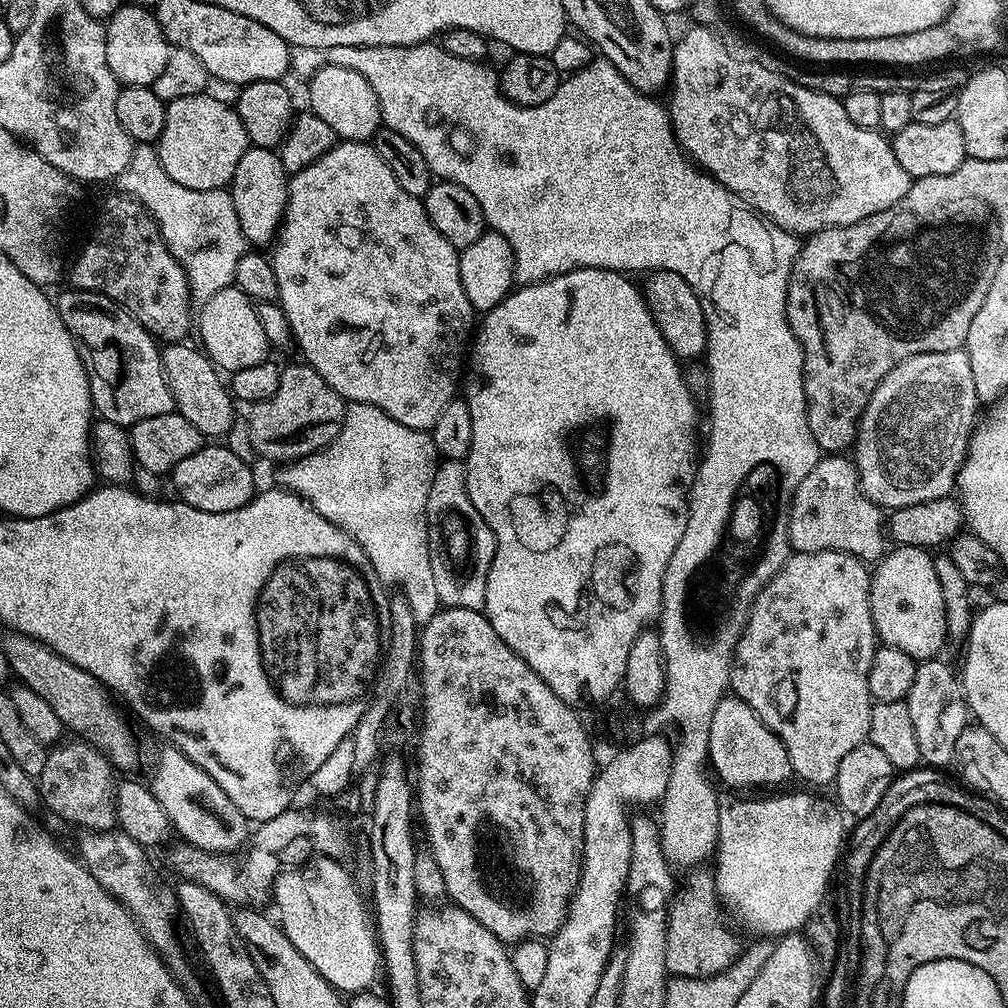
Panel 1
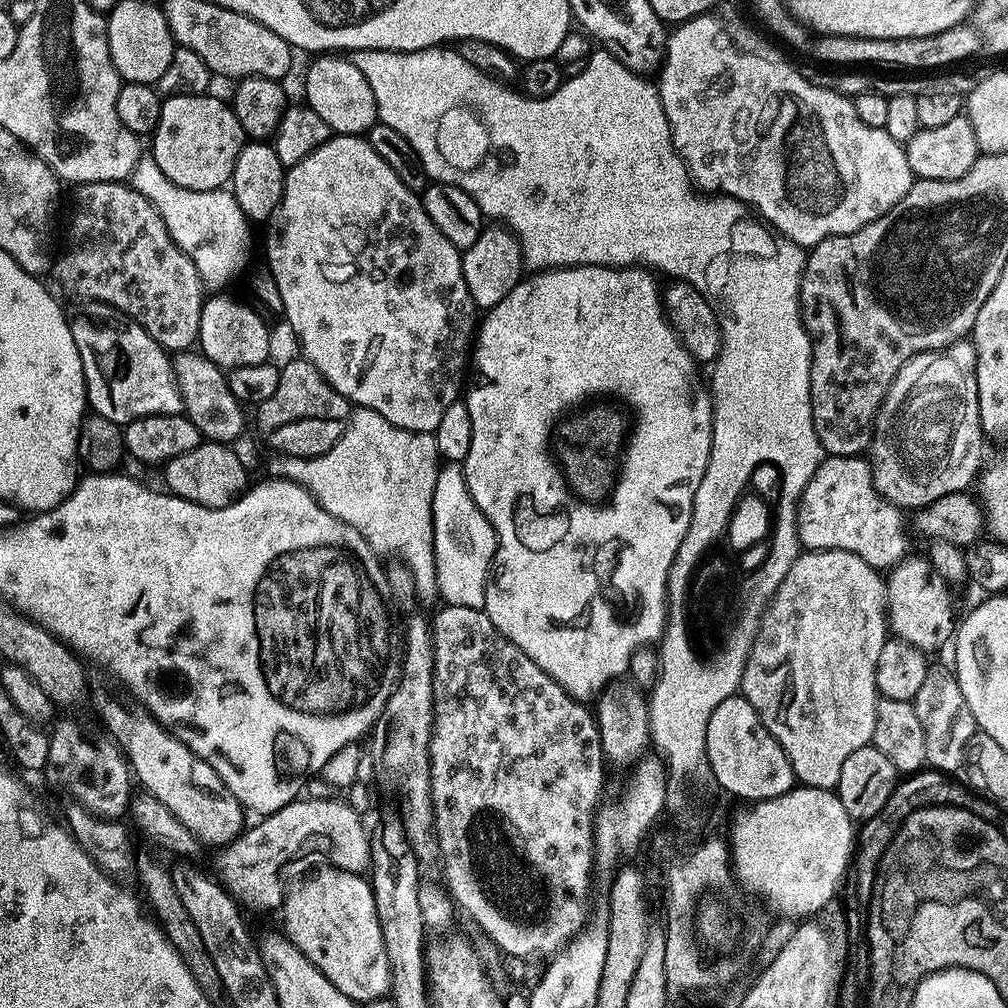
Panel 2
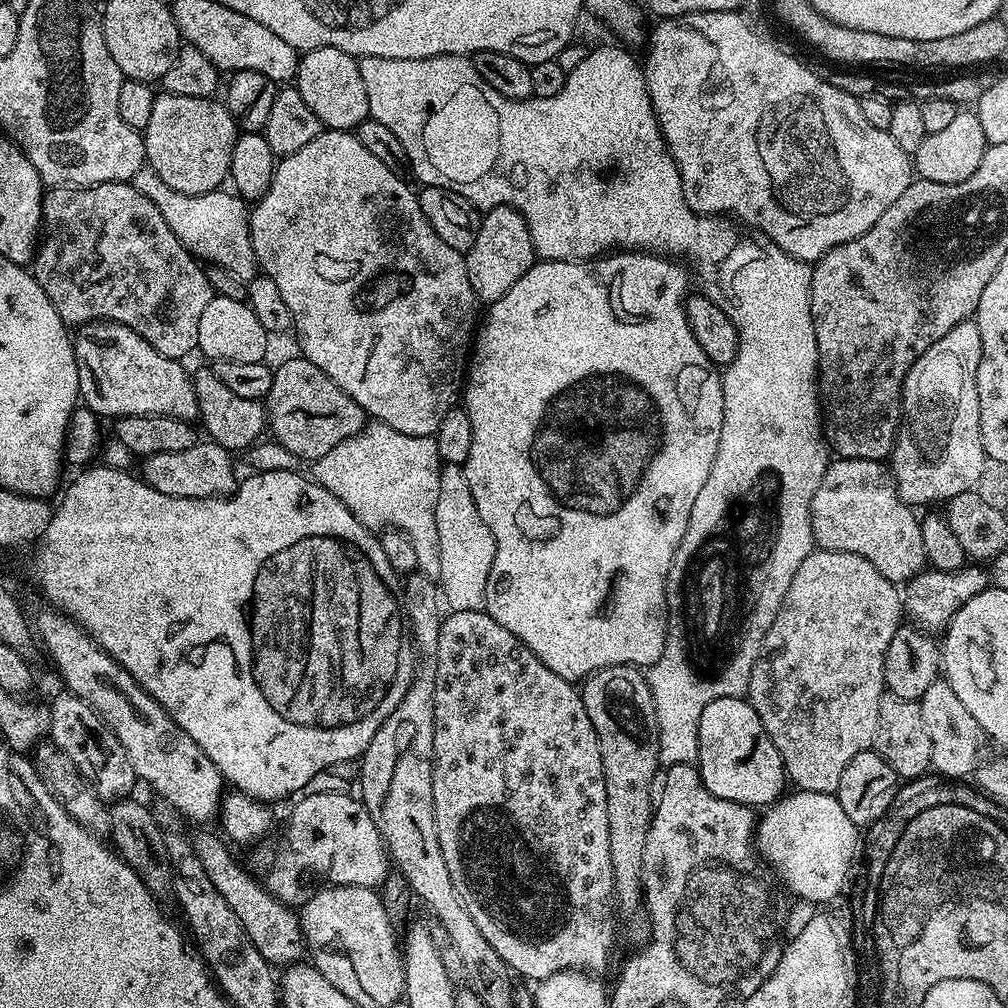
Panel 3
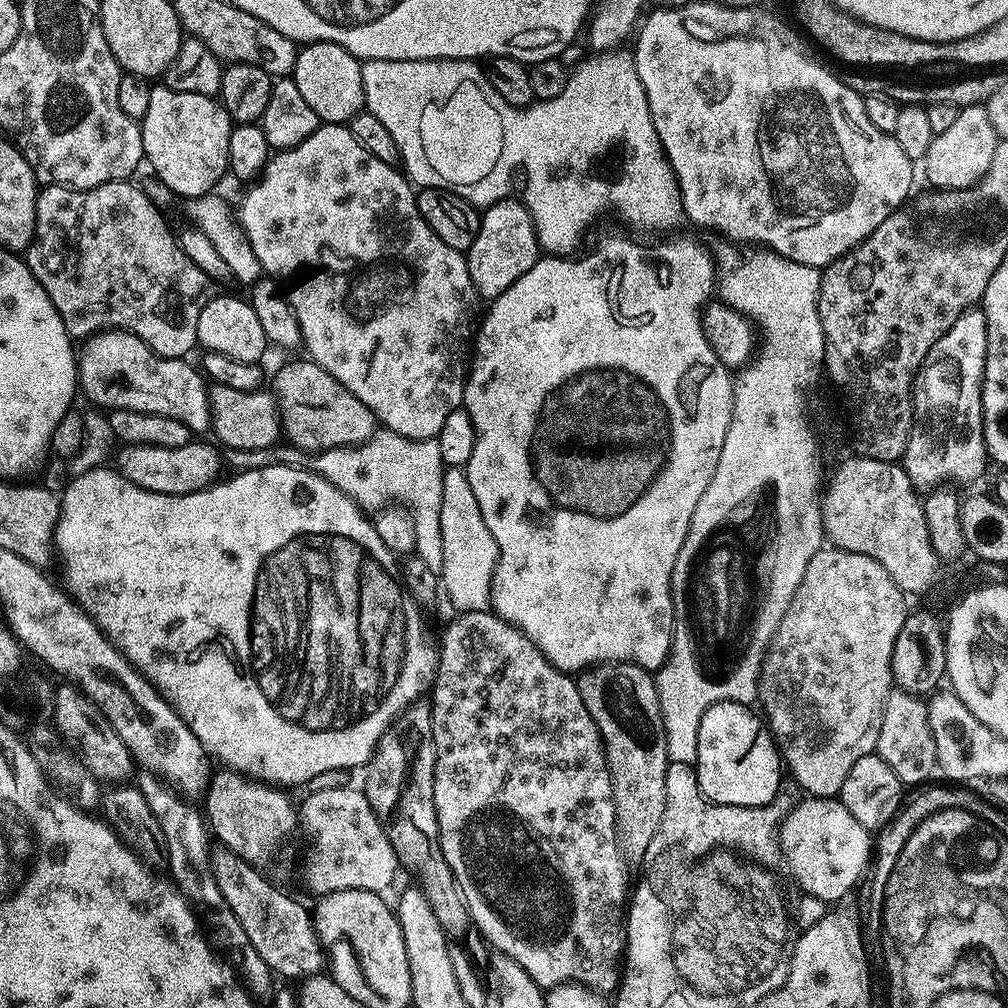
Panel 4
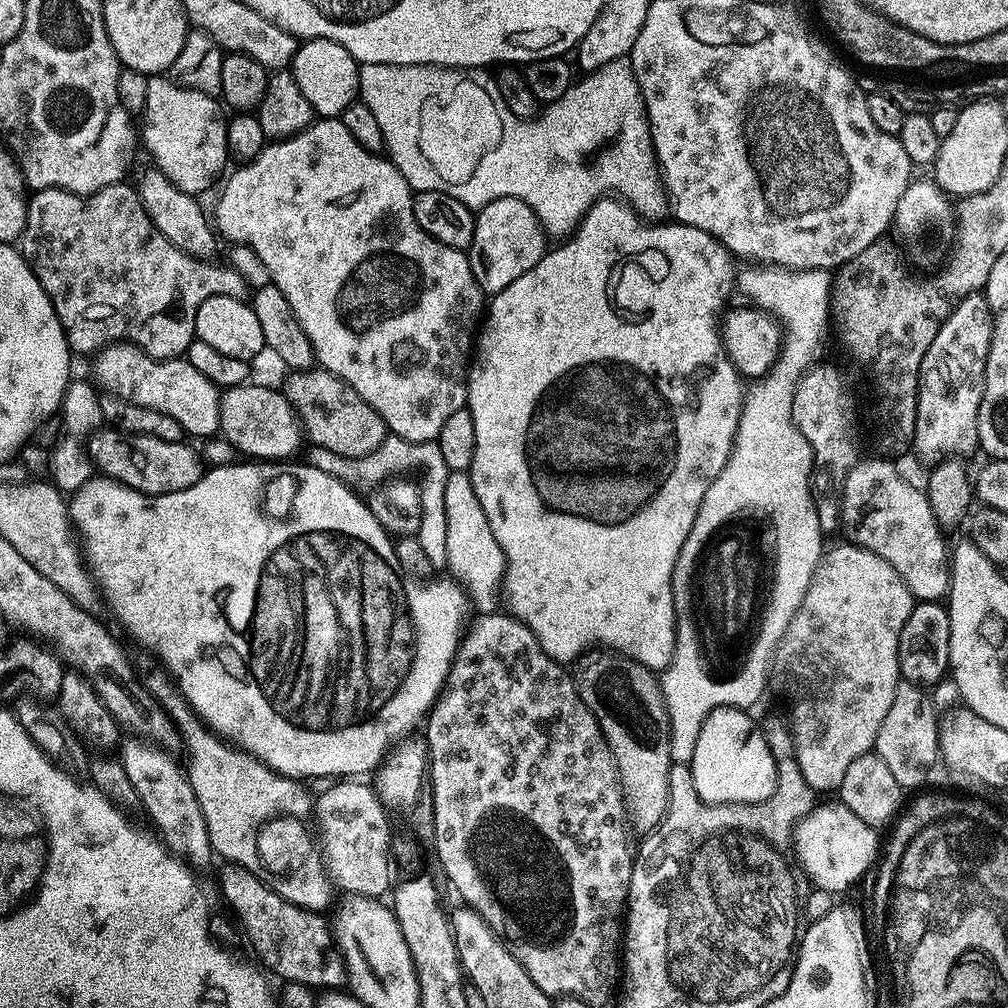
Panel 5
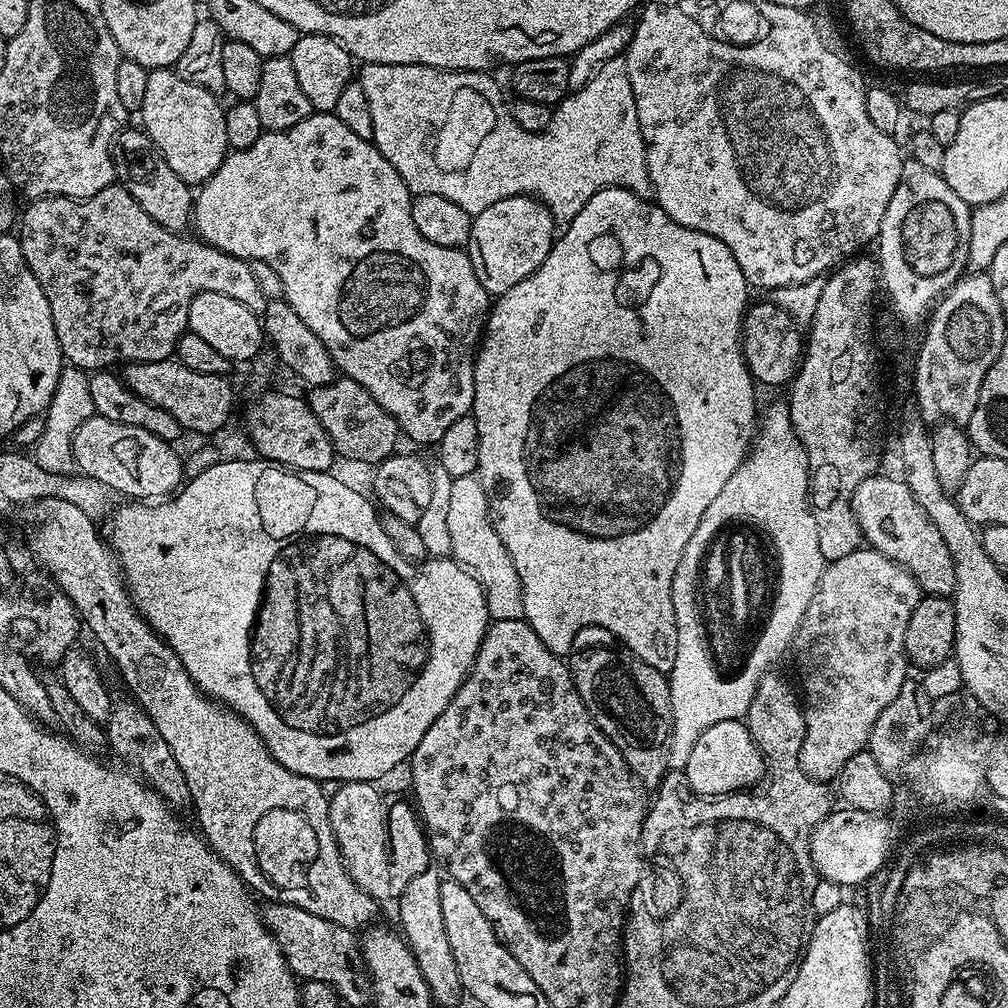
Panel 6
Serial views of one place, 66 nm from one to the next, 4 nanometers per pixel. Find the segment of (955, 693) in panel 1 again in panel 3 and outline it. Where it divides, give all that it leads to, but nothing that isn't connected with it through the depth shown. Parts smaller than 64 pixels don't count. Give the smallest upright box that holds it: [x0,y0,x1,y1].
[919,678,986,778]

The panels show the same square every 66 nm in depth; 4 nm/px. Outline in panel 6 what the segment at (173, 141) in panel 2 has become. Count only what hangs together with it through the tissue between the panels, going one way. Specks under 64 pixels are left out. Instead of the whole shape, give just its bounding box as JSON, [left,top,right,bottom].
[138,68,230,186]

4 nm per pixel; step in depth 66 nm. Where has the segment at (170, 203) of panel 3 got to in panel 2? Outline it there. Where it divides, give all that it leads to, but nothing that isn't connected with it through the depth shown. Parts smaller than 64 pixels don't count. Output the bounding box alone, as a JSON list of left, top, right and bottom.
[130,154,253,290]

